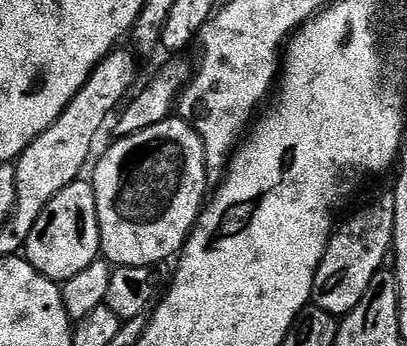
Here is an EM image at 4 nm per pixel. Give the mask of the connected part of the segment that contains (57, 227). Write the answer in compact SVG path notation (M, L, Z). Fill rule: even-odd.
M78 181L67 185L67 189L47 204L39 221L35 221L35 229L31 229L31 237L27 237L23 255L40 275L58 285L66 283L99 258L101 234L92 182Z

